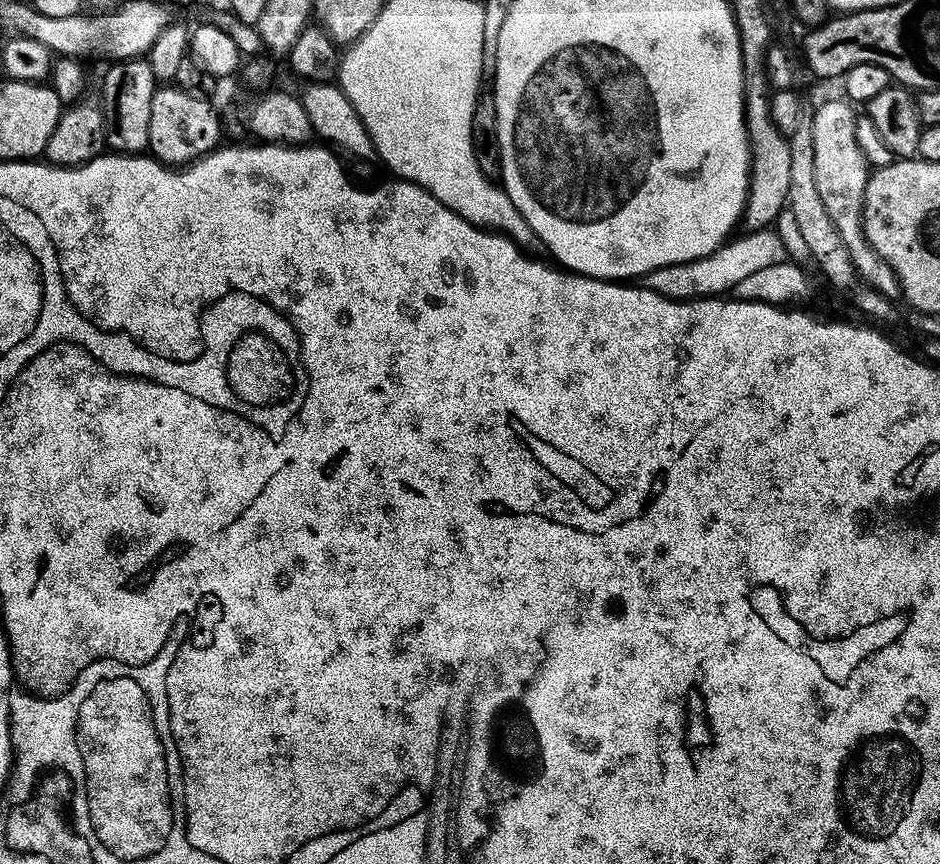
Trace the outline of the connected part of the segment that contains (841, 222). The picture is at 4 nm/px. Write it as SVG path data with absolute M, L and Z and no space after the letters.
M845 99L828 100L815 107L812 124L812 143L814 145L814 178L818 194L825 204L826 214L832 220L841 236L841 242L854 264L856 275L867 287L875 289L884 296L896 298L901 295L900 284L894 270L882 256L868 245L864 237L864 191L868 185L870 169L862 150L858 149L854 136L856 112Z

